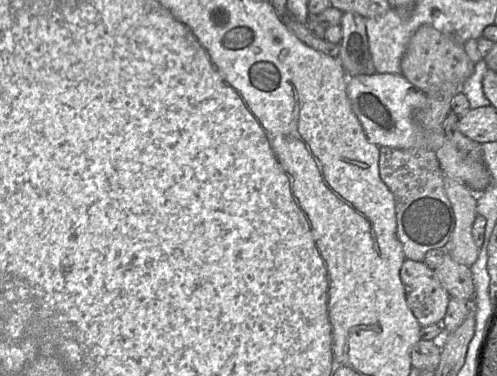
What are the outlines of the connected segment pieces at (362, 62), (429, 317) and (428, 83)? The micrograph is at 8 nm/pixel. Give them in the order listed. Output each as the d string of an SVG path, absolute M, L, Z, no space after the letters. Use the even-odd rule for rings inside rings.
M344 12L340 27L343 35L338 59L348 78L376 73L368 44L365 18L355 12Z
M405 258L400 278L407 305L422 327L440 324L446 314L450 295L440 284L434 269L423 261Z
M432 25L421 26L411 38L401 60L401 74L425 95L449 95L462 92L465 81L474 73L475 63L466 54L463 44Z

